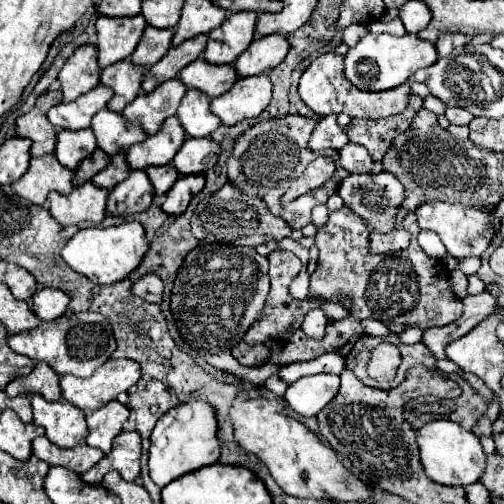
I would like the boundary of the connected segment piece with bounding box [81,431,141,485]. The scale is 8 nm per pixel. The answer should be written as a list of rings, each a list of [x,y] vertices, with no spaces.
[[[123,431],[115,437],[113,449],[109,455],[105,455],[93,469],[81,475],[81,479],[89,485],[99,485],[103,481],[103,475],[109,471],[119,471],[125,481],[135,481],[139,477],[139,459],[141,459],[141,437],[137,431]]]

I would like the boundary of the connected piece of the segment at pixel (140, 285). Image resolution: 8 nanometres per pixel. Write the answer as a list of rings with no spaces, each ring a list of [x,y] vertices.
[[[149,273],[149,275],[141,277],[139,281],[135,281],[133,293],[137,297],[145,299],[147,303],[161,305],[161,301],[163,301],[163,283],[159,281],[159,277],[155,277],[153,273]]]

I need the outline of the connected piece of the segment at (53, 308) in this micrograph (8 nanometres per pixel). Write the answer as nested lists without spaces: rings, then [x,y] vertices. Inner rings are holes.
[[[45,287],[37,291],[33,299],[29,299],[29,307],[43,321],[53,321],[61,317],[67,311],[67,305],[69,305],[69,297],[55,287]]]

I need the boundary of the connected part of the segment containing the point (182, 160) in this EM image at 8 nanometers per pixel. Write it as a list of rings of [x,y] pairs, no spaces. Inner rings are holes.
[[[205,137],[205,139],[185,139],[183,147],[177,151],[173,165],[181,175],[193,175],[193,173],[203,173],[203,169],[213,167],[217,163],[217,157],[221,153],[221,147]]]

